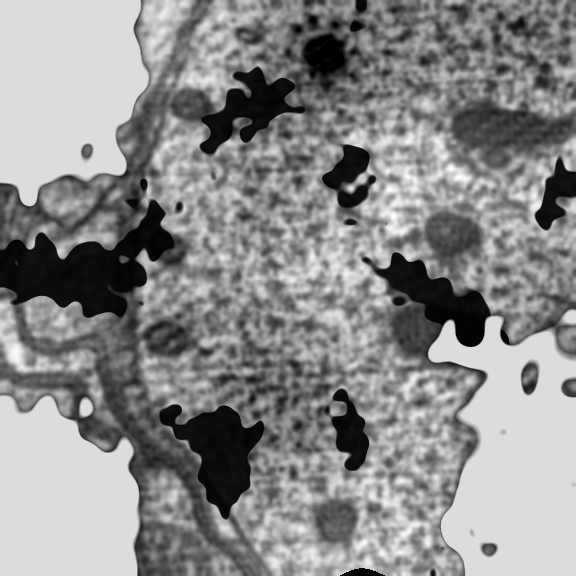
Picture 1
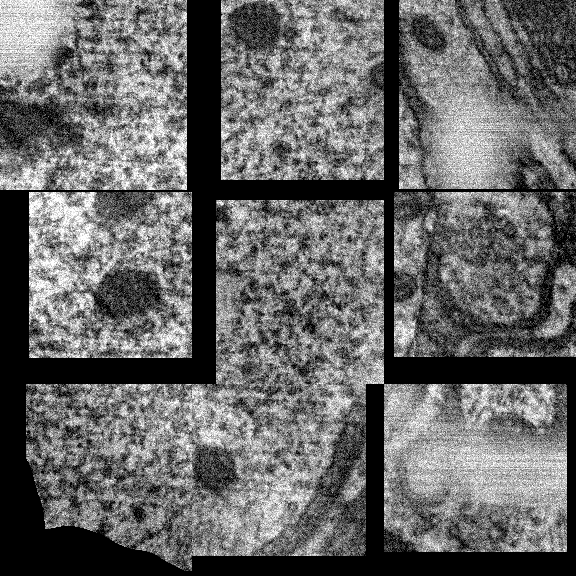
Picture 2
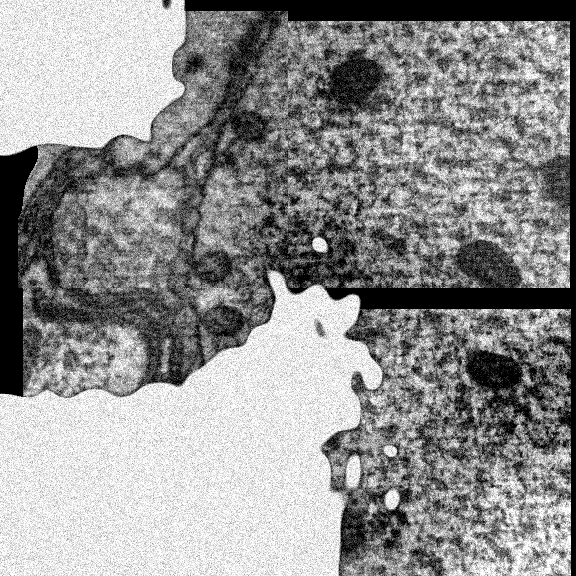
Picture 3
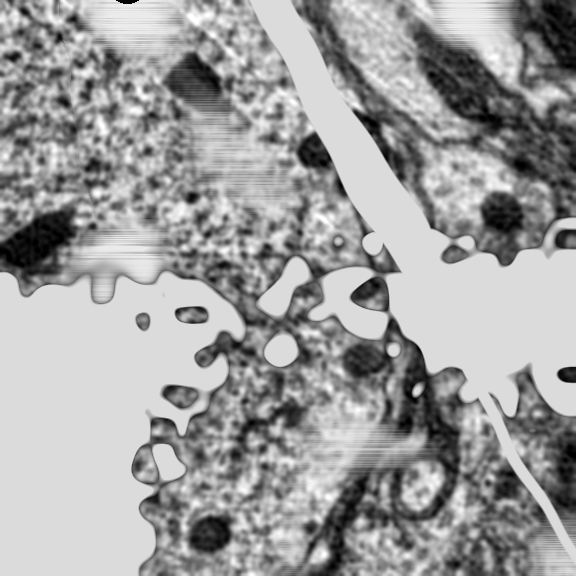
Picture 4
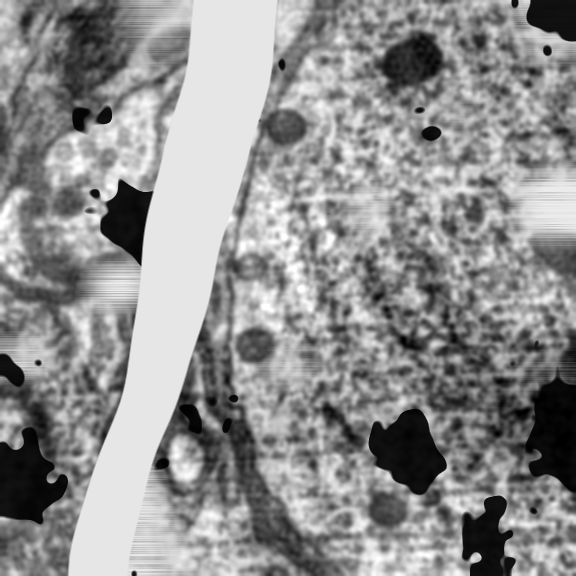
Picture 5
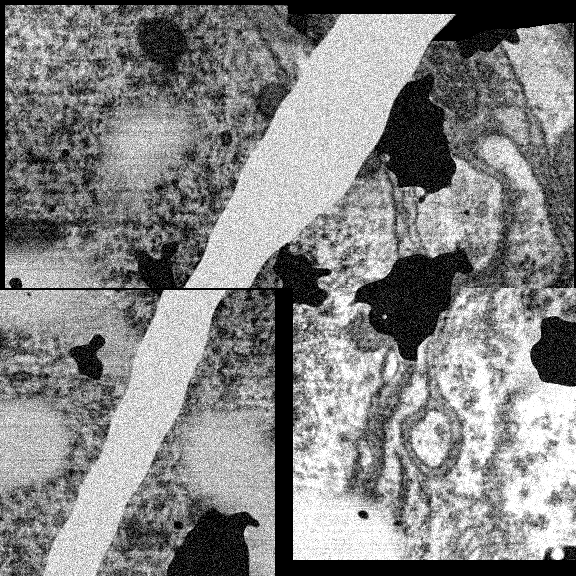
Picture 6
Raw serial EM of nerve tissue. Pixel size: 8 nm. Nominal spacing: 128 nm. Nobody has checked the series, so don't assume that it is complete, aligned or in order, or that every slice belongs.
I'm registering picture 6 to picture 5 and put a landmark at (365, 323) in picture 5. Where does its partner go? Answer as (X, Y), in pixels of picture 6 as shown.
(244, 332)

